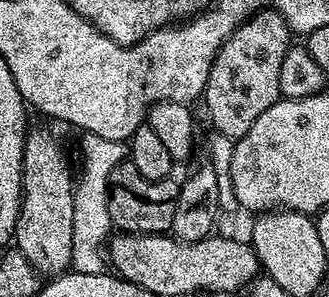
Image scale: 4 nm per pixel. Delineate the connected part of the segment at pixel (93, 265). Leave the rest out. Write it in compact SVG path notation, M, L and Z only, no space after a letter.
M90 132L84 133L80 138L81 173L76 173L73 185L73 254L76 271L99 276L107 268L106 259L102 254L103 243L114 231L111 214L107 210L109 179L115 166L126 163L127 144L124 140L99 138L99 134Z

